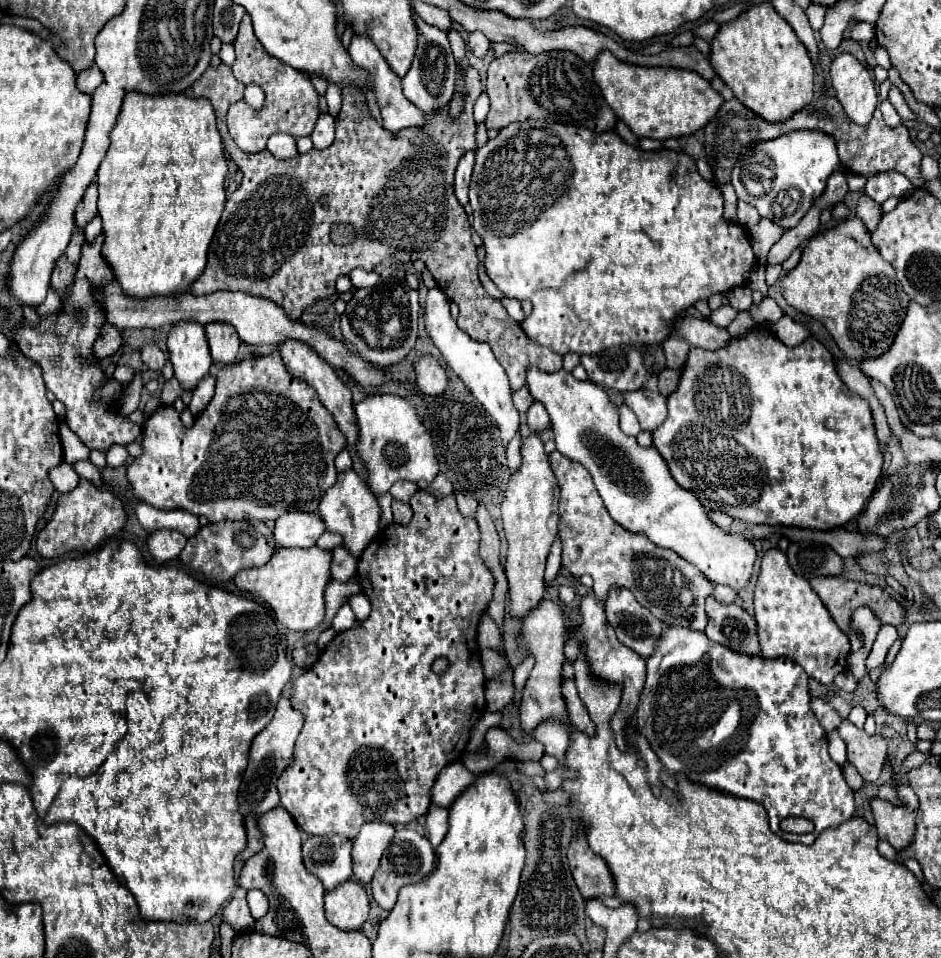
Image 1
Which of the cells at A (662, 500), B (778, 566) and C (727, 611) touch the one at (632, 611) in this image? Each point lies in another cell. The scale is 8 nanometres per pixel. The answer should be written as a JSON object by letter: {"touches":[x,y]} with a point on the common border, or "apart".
{"A":"apart","B":"apart","C":"apart"}

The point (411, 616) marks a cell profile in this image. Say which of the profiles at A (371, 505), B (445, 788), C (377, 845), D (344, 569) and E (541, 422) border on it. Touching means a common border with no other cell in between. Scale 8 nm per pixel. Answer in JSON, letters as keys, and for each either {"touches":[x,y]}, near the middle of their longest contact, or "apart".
{"A":{"touches":[368,545]},"B":{"touches":[437,778]},"C":{"touches":[376,822]},"D":{"touches":[356,568]},"E":"apart"}

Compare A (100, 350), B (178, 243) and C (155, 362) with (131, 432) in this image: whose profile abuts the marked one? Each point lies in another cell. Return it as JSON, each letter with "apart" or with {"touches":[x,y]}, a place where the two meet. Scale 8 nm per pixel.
{"A":{"touches":[93,344]},"B":{"touches":[104,259]},"C":"apart"}

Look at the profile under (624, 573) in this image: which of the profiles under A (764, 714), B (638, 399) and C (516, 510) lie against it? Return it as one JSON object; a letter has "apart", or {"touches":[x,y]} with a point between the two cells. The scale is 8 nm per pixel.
{"A":{"touches":[684,627]},"B":"apart","C":{"touches":[559,493]}}

